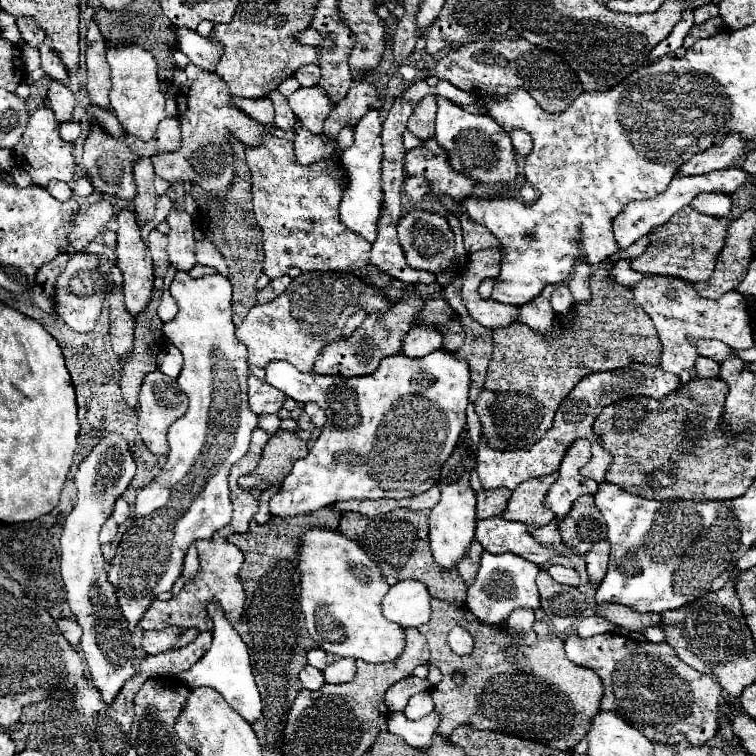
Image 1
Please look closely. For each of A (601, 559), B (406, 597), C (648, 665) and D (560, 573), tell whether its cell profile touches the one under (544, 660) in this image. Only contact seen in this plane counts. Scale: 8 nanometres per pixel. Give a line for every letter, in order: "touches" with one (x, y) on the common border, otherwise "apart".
A: apart
B: touches (429, 615)
C: touches (586, 667)
D: apart

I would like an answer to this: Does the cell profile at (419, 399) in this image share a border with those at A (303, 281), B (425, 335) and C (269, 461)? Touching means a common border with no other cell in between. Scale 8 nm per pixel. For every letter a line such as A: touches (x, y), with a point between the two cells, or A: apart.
A: touches (291, 364)
B: touches (421, 355)
C: touches (302, 457)

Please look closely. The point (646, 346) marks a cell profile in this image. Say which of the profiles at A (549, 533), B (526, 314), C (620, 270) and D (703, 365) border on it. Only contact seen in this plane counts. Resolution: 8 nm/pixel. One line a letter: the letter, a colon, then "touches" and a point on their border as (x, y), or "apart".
A: apart
B: touches (535, 329)
C: touches (617, 281)
D: apart

